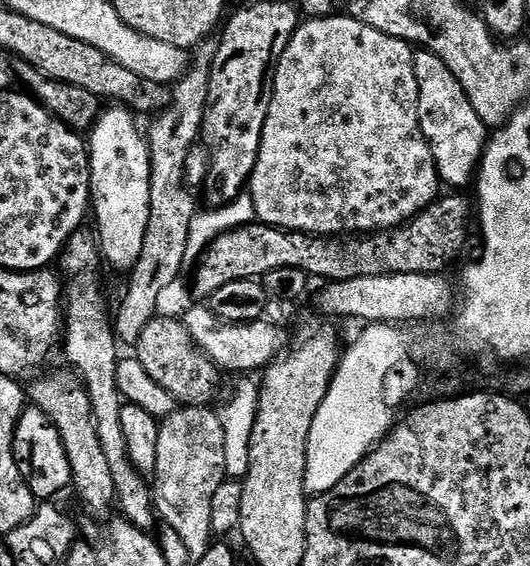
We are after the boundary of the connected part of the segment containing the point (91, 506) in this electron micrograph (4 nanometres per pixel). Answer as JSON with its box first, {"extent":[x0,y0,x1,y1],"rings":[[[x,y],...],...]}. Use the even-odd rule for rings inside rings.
{"extent":[28,373,116,517],"rings":[[[50,373],[39,381],[28,385],[28,397],[33,408],[44,411],[48,419],[56,427],[60,439],[64,443],[66,458],[70,464],[70,479],[73,488],[78,488],[78,497],[86,504],[86,509],[96,516],[102,517],[116,505],[116,490],[112,471],[108,467],[108,457],[100,447],[99,436],[96,435],[94,416],[90,413],[90,400],[86,388],[77,376],[69,377],[66,373]]]}

